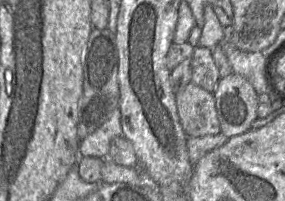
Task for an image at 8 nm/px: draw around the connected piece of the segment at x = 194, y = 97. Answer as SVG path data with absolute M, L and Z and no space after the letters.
M190 82L175 94L175 99L187 137L217 135L221 132L213 93Z

